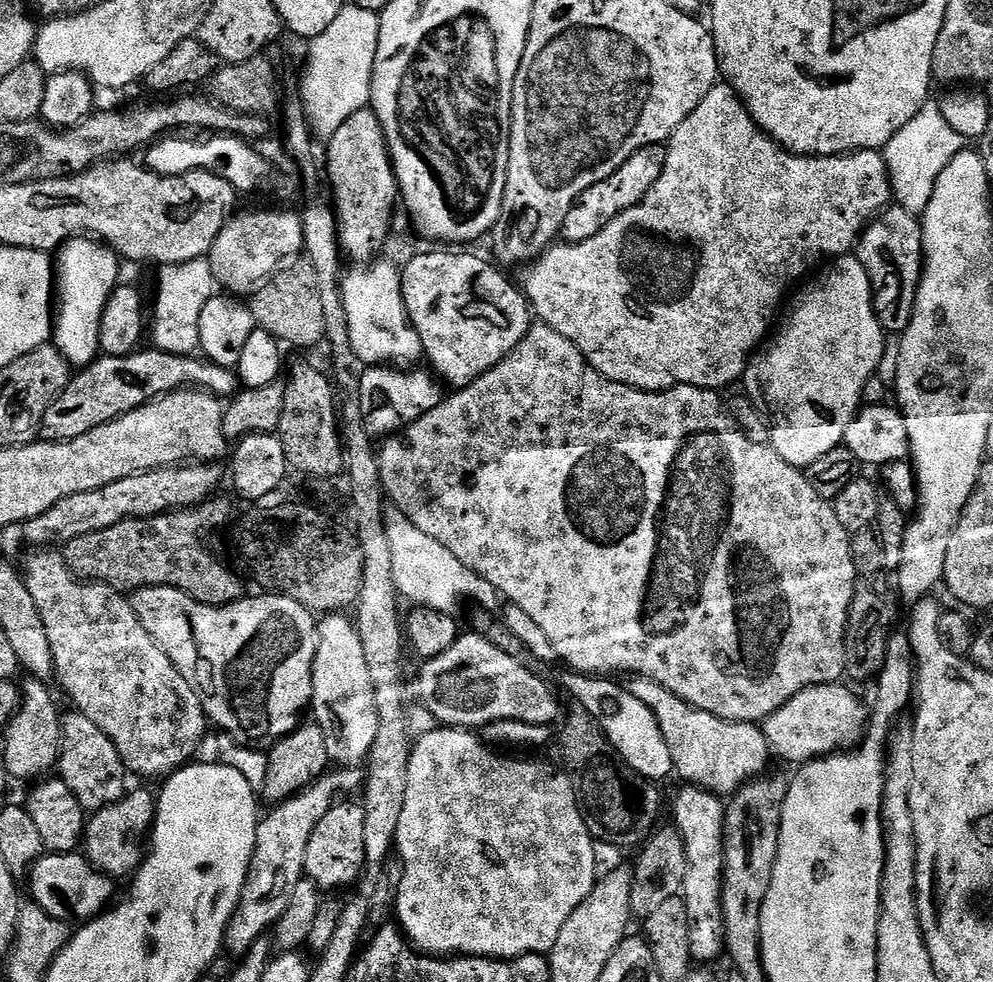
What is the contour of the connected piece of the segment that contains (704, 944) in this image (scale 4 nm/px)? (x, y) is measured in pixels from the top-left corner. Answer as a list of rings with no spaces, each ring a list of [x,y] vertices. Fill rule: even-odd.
[[[684,786],[672,804],[674,827],[680,832],[686,848],[686,876],[682,895],[686,902],[686,914],[690,918],[690,950],[693,961],[712,962],[719,956],[725,955],[724,947],[724,915],[722,914],[722,886],[724,885],[724,814],[726,804],[716,793],[697,788]]]

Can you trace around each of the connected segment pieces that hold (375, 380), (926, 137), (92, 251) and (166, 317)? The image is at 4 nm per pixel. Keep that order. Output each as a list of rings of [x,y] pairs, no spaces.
[[[378,364],[365,367],[360,374],[360,413],[364,415],[364,428],[373,438],[387,438],[408,428],[418,418],[430,414],[446,399],[446,388],[427,367],[412,366],[405,370],[400,366]]]
[[[929,102],[924,104],[894,138],[884,145],[884,161],[892,179],[892,194],[895,203],[902,210],[917,218],[923,217],[926,206],[930,206],[930,198],[934,198],[934,186],[938,174],[950,166],[954,157],[965,151],[966,141],[964,136],[950,126],[942,114],[939,103]]]
[[[73,238],[59,249],[54,264],[54,288],[58,293],[54,343],[73,366],[87,366],[101,355],[100,323],[112,291],[121,283],[120,264],[121,257],[96,238]]]
[[[200,257],[186,263],[163,265],[157,272],[154,320],[150,330],[154,332],[155,347],[172,355],[193,356],[200,349],[200,316],[204,306],[216,294],[217,282],[213,278],[209,259]]]

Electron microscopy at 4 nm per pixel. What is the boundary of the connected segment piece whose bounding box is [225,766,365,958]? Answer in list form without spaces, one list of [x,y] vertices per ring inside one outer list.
[[[340,766],[335,770],[325,772],[310,787],[303,788],[289,800],[279,801],[273,807],[276,809],[265,820],[263,817],[257,823],[256,845],[246,886],[225,936],[227,951],[232,951],[236,958],[245,956],[254,942],[258,942],[258,938],[269,930],[275,929],[282,914],[286,914],[286,906],[290,906],[294,889],[298,887],[300,880],[305,879],[306,846],[310,846],[310,834],[314,834],[314,826],[318,826],[318,822],[326,818],[332,805],[343,797],[340,796],[343,792],[363,789],[365,773],[359,767]]]

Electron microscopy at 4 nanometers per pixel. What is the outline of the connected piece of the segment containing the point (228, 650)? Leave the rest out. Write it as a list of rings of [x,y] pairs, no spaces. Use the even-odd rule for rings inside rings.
[[[139,588],[137,592],[131,593],[132,609],[134,614],[146,626],[148,633],[156,639],[162,646],[162,650],[172,660],[172,664],[190,682],[190,686],[200,696],[200,701],[204,707],[204,714],[221,733],[228,733],[236,741],[249,746],[271,746],[279,742],[283,736],[290,734],[294,729],[300,727],[304,708],[312,703],[312,671],[314,670],[314,660],[316,651],[320,645],[320,625],[317,617],[306,606],[299,604],[294,598],[283,594],[268,594],[272,596],[252,596],[245,595],[243,600],[235,600],[233,604],[227,604],[225,608],[215,608],[198,603],[194,598],[190,598],[185,592],[180,592],[176,588]]]

